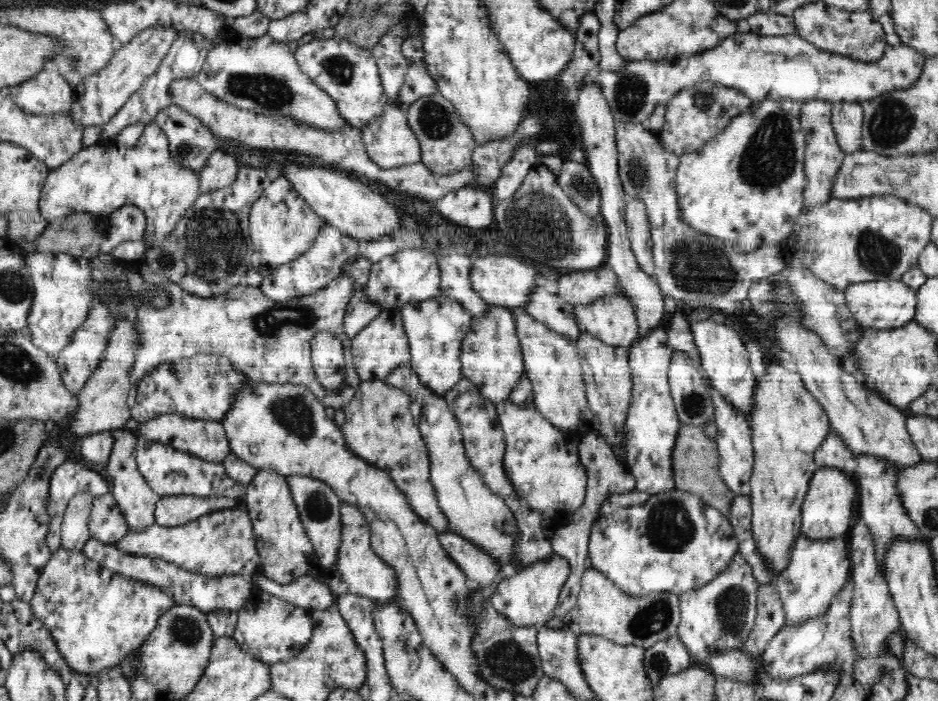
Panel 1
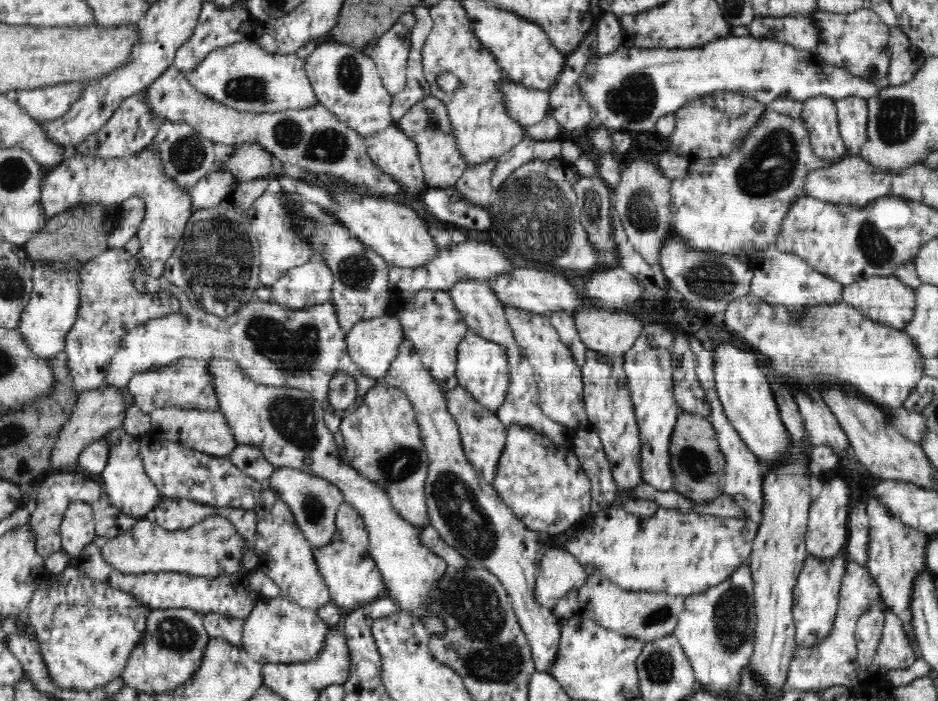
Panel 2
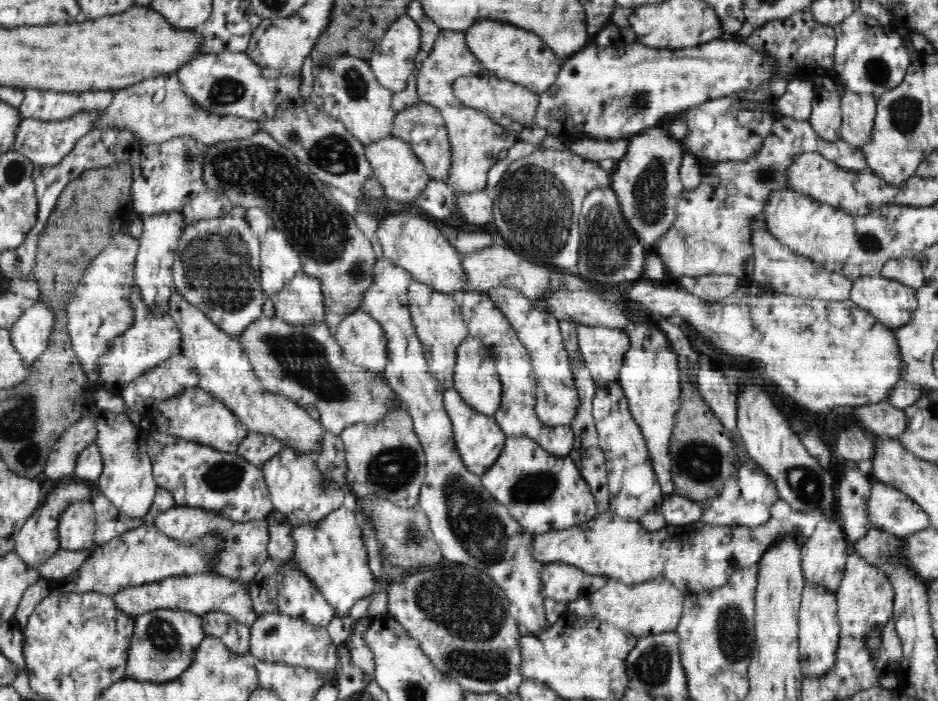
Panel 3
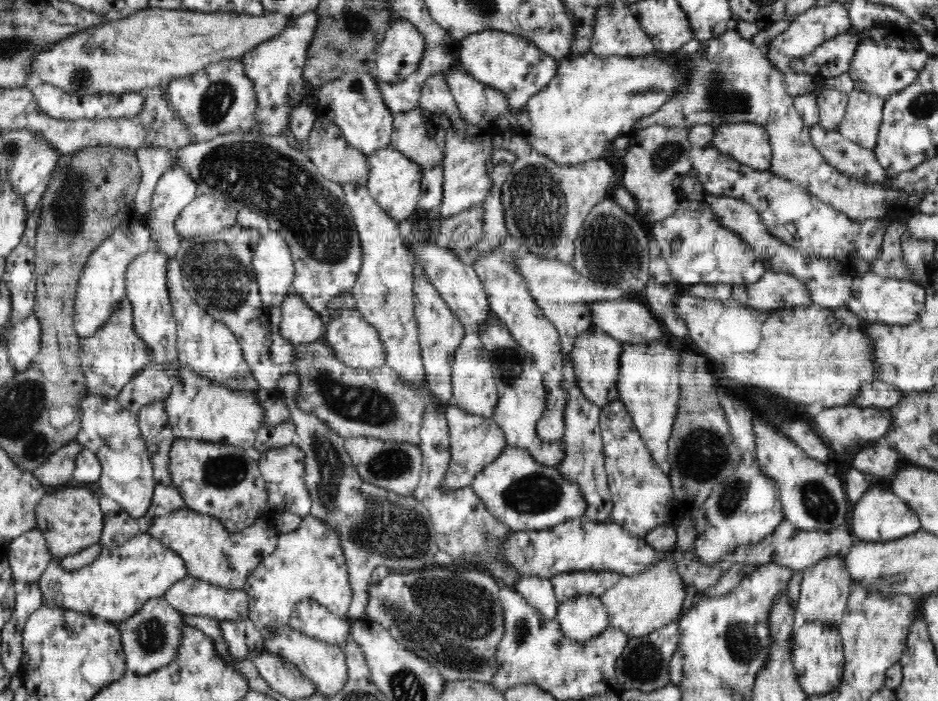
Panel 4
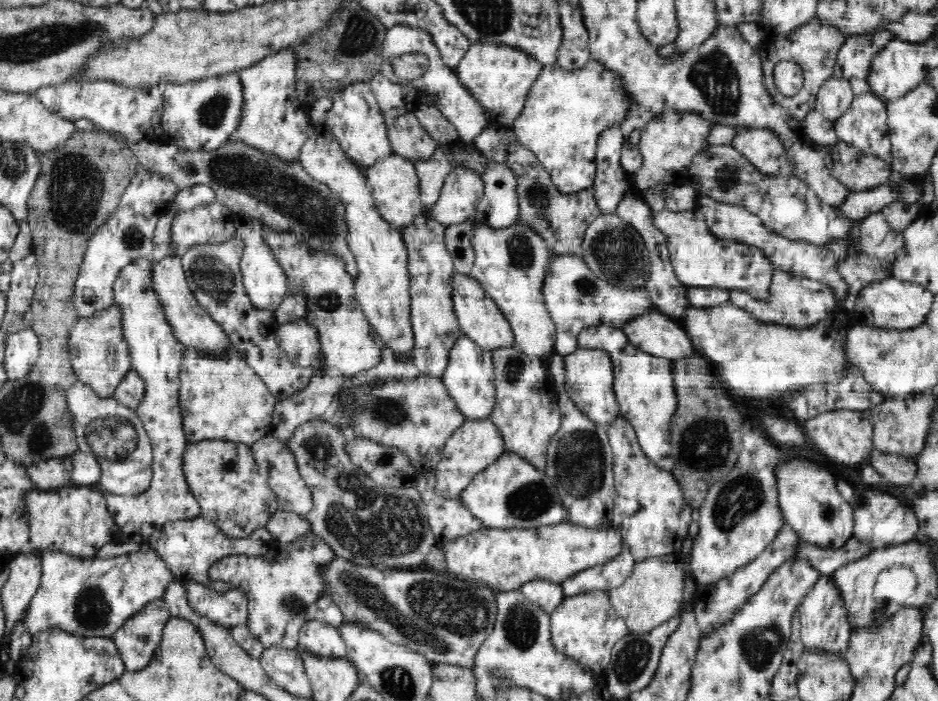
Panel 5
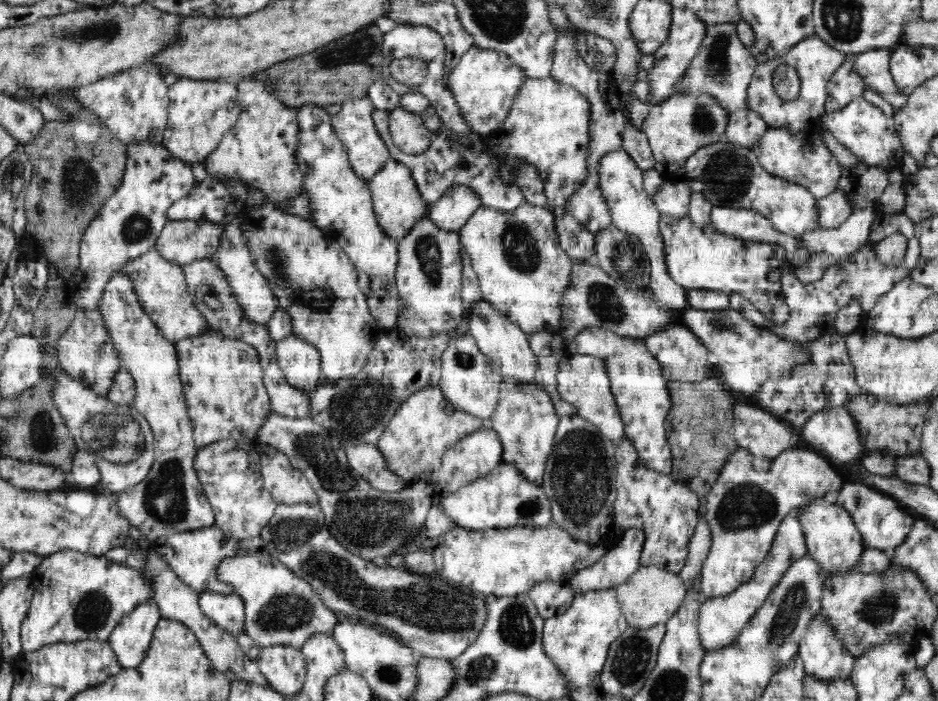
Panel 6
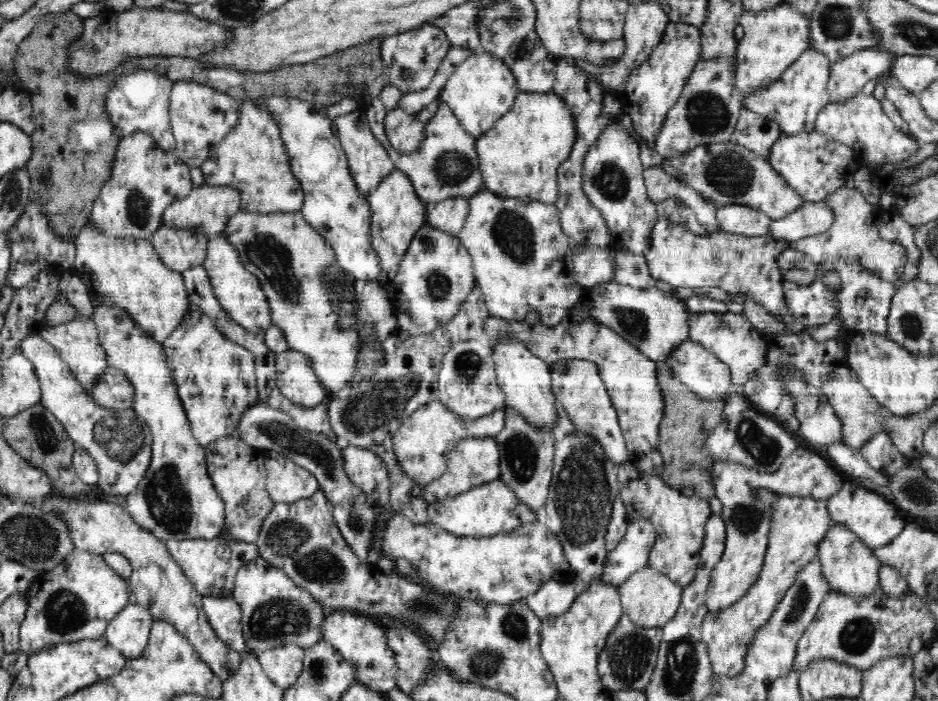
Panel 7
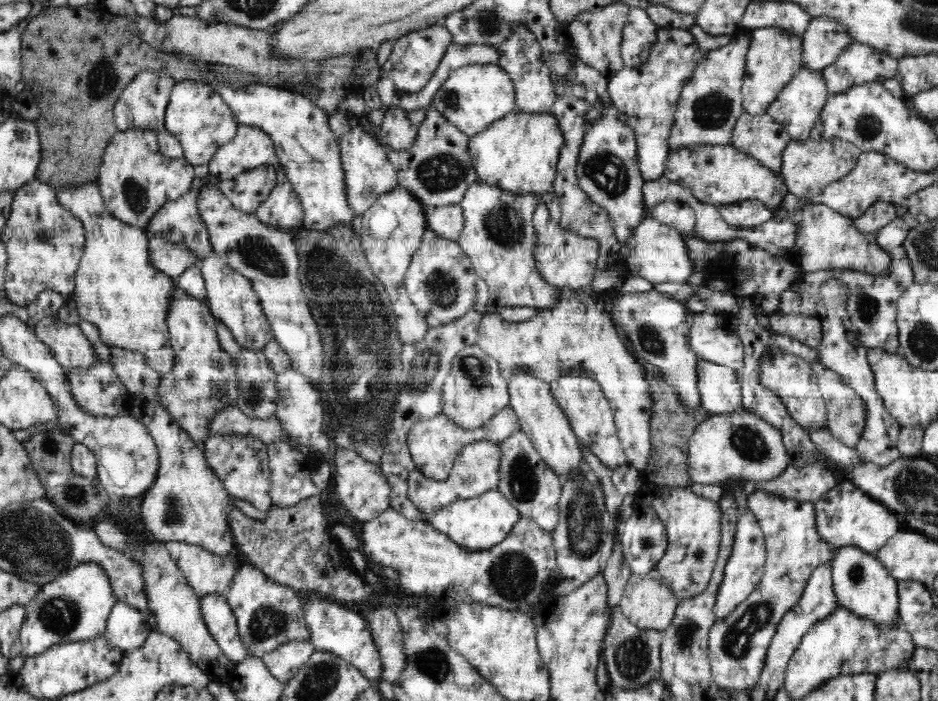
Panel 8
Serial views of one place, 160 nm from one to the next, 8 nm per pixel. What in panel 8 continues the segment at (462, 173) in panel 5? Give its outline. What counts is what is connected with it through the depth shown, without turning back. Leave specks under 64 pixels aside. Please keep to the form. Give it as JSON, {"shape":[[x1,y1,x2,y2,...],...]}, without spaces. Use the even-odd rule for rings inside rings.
{"shape":[[461,204,425,207,427,228,437,232,442,238,457,241,463,231,464,217]]}

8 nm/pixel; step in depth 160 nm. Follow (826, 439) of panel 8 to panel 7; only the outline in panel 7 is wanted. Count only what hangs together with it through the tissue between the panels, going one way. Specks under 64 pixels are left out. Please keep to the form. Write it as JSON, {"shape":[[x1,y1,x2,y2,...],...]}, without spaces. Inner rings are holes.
{"shape":[[843,442,833,443,830,447,826,447,826,454,835,468,840,468,847,475,860,478,864,483,870,481,875,486,888,486,888,478,874,471,862,457,860,450,851,448]]}

